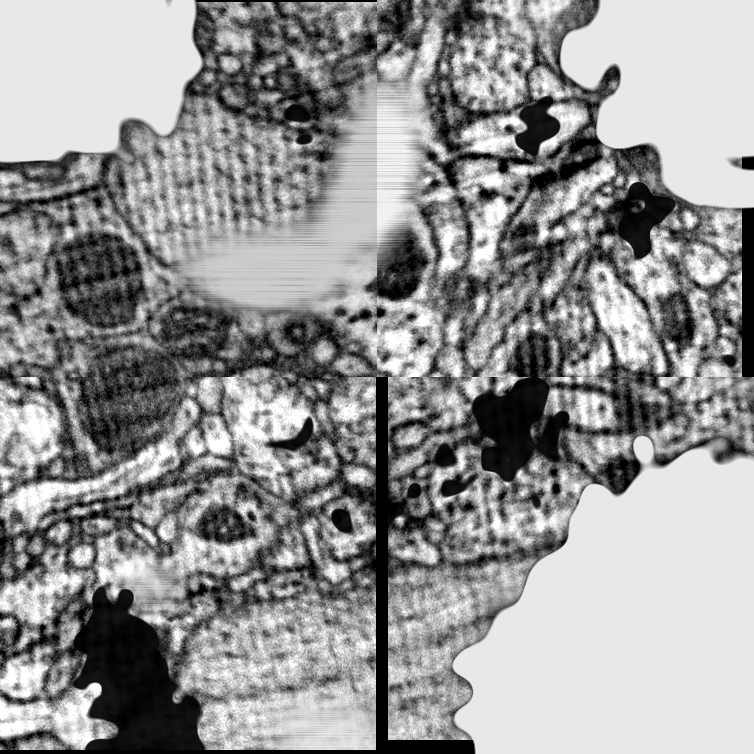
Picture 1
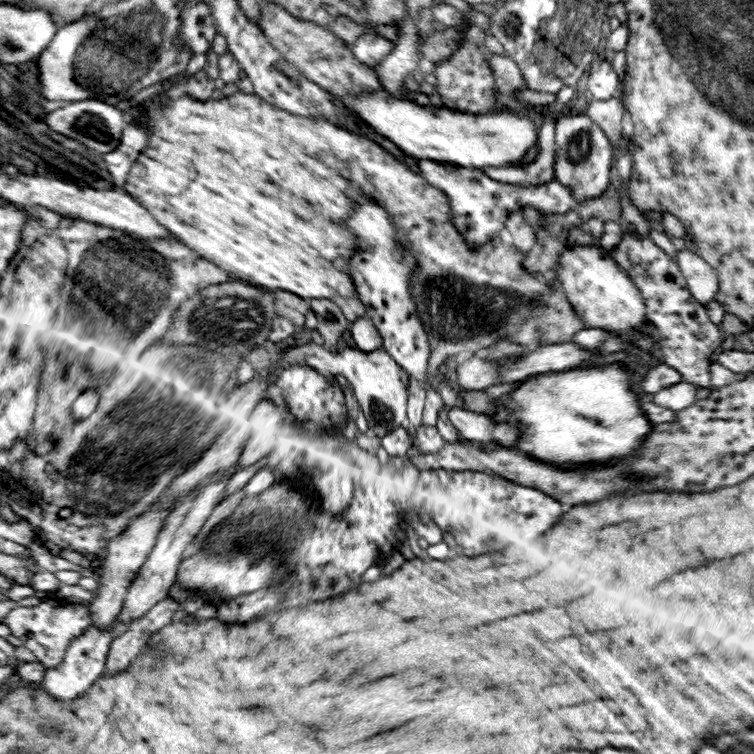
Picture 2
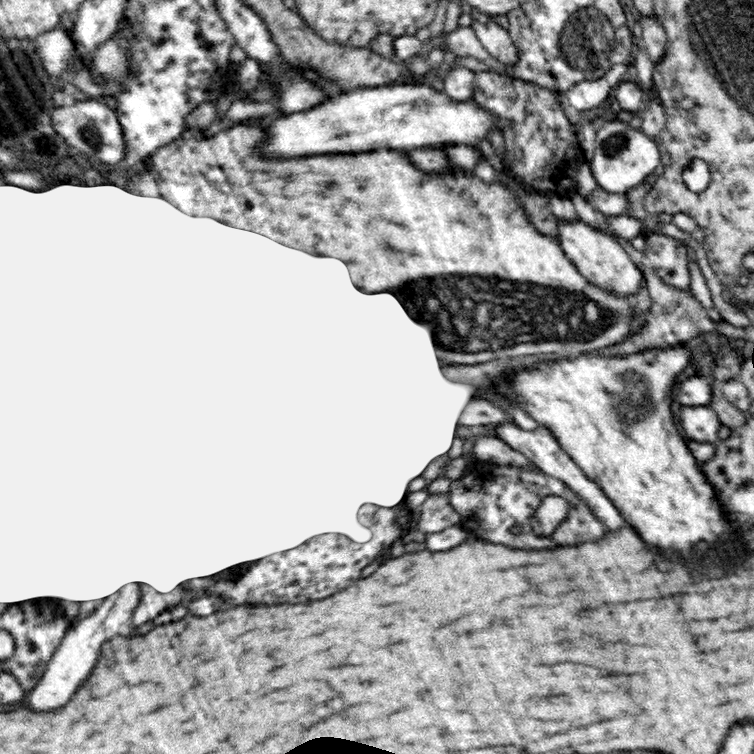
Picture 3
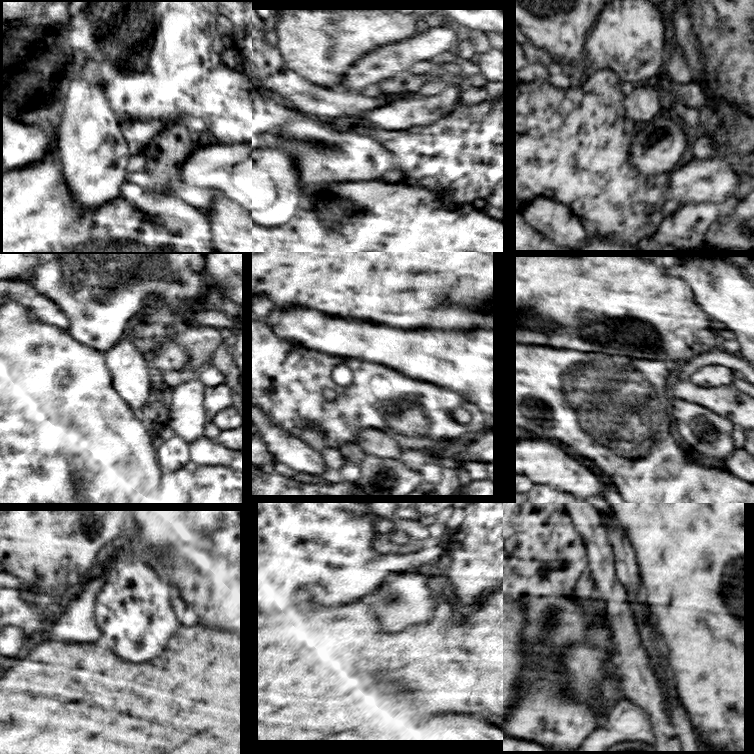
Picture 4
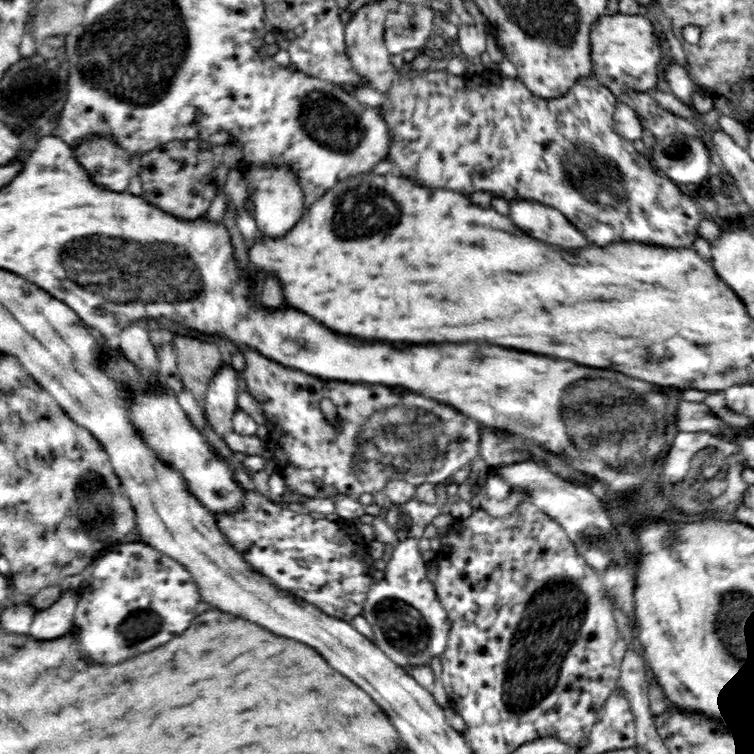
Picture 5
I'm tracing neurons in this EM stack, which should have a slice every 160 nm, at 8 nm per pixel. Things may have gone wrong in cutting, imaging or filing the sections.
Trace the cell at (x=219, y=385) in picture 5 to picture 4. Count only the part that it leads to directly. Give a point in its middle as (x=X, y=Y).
(x=187, y=418)

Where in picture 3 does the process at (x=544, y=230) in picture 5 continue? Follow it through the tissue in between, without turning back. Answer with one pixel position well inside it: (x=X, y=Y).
(x=601, y=260)

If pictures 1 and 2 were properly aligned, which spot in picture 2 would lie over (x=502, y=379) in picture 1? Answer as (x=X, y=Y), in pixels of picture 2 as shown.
(x=455, y=403)

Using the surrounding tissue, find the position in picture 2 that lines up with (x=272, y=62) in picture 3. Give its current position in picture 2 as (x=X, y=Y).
(x=247, y=44)

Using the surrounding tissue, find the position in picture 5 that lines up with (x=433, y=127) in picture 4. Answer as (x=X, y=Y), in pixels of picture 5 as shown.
(x=438, y=103)

